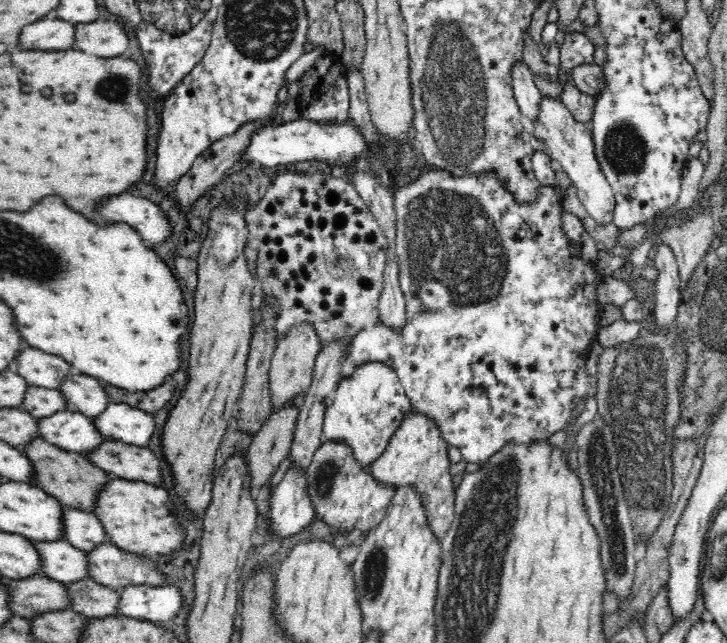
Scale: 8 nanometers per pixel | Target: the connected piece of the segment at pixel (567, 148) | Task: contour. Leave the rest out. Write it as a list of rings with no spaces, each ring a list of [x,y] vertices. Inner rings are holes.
[[[542,95],[538,116],[532,121],[532,126],[534,126],[532,135],[536,140],[536,145],[540,147],[543,144],[551,160],[560,163],[561,170],[566,172],[572,184],[577,188],[578,198],[585,206],[587,213],[598,224],[613,222],[615,196],[596,158],[592,129],[577,121],[561,102],[561,98],[547,98],[544,95]]]

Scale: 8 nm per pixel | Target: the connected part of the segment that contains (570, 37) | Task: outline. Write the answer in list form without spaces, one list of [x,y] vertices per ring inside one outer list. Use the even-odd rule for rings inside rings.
[[[570,32],[559,46],[560,57],[557,78],[564,86],[565,74],[576,66],[594,64],[594,44],[584,33]]]

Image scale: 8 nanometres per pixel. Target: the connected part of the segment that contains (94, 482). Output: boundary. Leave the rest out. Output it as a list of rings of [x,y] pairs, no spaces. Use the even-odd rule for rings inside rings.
[[[42,437],[30,440],[30,444],[19,448],[24,453],[24,457],[28,457],[32,461],[32,471],[36,473],[32,480],[34,486],[44,490],[48,495],[56,497],[64,507],[94,513],[98,494],[102,492],[102,488],[108,482],[111,474],[98,468],[85,455],[79,452],[68,452],[46,442]]]

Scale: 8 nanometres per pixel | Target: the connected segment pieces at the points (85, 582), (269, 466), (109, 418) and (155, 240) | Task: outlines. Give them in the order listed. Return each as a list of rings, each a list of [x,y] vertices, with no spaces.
[[[92,577],[66,584],[72,609],[87,618],[119,616],[120,593],[113,588],[98,584]]]
[[[300,402],[288,403],[280,410],[272,413],[265,421],[264,425],[256,436],[253,436],[247,452],[244,454],[246,463],[248,463],[248,472],[250,478],[250,488],[255,493],[271,477],[269,486],[273,489],[284,477],[286,471],[292,467],[291,460],[287,456],[290,452],[290,446],[296,433],[296,426],[299,414]]]
[[[108,402],[108,408],[102,410],[93,422],[102,437],[132,446],[148,447],[157,431],[151,414],[123,402]]]
[[[132,194],[114,196],[100,206],[100,214],[114,222],[132,226],[150,246],[162,244],[172,236],[172,226],[164,211],[146,198],[136,198]]]

